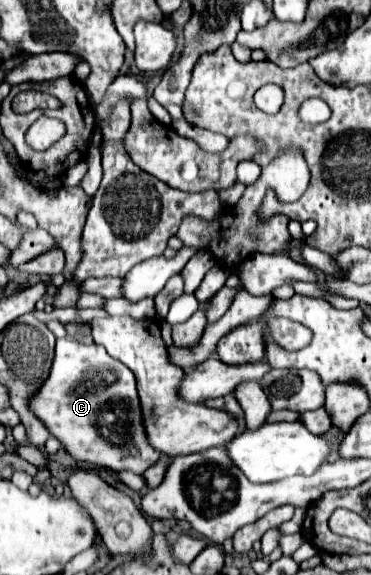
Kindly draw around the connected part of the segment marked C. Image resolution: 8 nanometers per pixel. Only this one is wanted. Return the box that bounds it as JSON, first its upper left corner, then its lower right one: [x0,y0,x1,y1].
[28,337,162,473]

